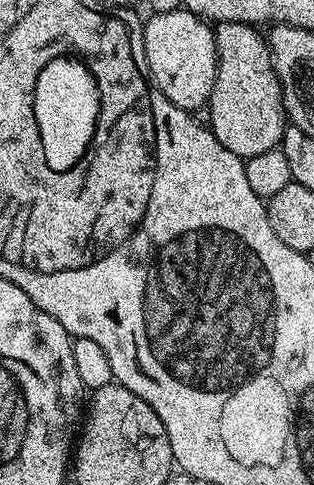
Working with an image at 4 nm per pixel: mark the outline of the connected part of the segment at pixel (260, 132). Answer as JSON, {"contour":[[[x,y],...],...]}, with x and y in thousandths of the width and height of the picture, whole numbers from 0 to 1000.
{"contour":[[[701,47],[678,58],[694,140],[669,194],[662,260],[713,307],[752,315],[777,332],[815,324],[815,315],[854,315],[854,307],[885,303],[917,260],[911,221],[898,212],[898,179],[885,173],[873,130],[860,122],[860,91],[809,64],[818,62],[790,47]]]}

